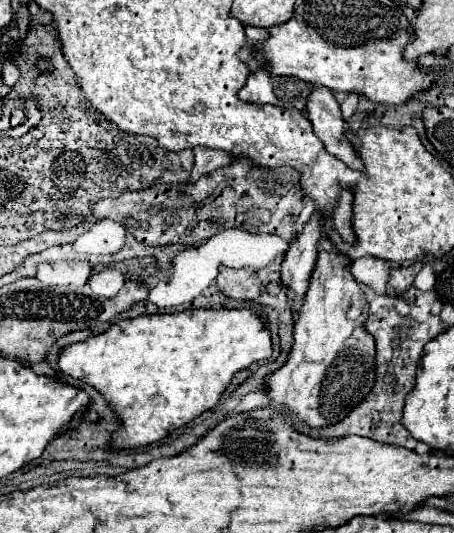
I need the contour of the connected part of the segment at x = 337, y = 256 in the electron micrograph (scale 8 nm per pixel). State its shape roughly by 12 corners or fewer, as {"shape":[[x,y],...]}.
{"shape":[[318,251],[274,403],[338,423],[374,385],[368,301]]}

